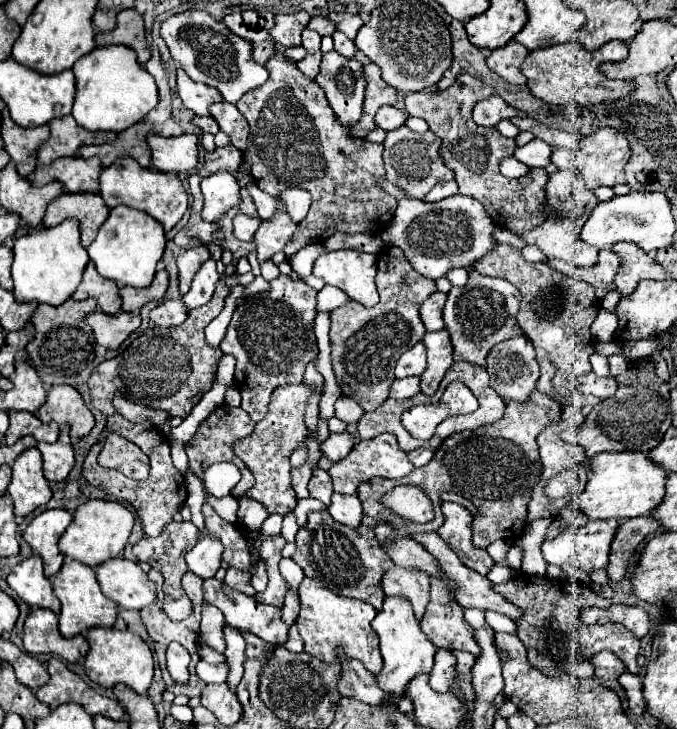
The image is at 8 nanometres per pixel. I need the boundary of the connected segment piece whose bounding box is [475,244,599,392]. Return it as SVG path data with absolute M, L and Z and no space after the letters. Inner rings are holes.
M497 244L495 252L491 256L479 260L475 264L475 270L483 276L493 278L505 278L521 292L521 308L515 316L517 326L525 332L525 336L533 342L533 346L539 346L547 352L549 360L555 362L557 374L553 378L553 390L559 392L561 384L567 384L587 372L591 372L589 356L595 352L593 338L591 338L591 324L597 316L597 296L595 290L571 276L565 276L547 264L533 264L533 262L549 262L549 258L537 248L527 246L523 248L523 254L509 246L509 244ZM525 254L525 258L523 258Z

